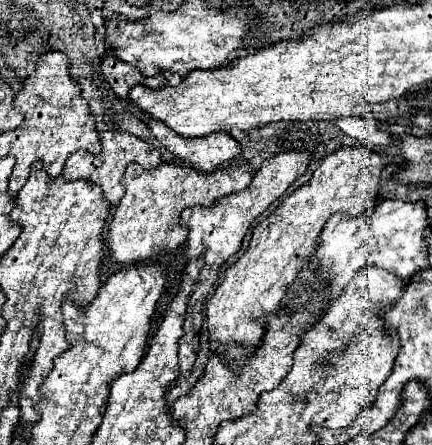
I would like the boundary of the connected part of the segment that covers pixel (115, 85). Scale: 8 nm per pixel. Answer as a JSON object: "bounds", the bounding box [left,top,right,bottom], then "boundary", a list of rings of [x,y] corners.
{"bounds":[101,54,167,98],"boundary":[[[107,54],[101,62],[101,70],[103,70],[103,76],[105,80],[111,84],[113,92],[121,98],[129,97],[129,90],[135,86],[135,84],[143,84],[147,88],[161,88],[167,80],[165,76],[153,76],[153,78],[147,78],[143,76],[137,68],[133,66],[123,66],[121,60],[117,60],[115,56]]]}

